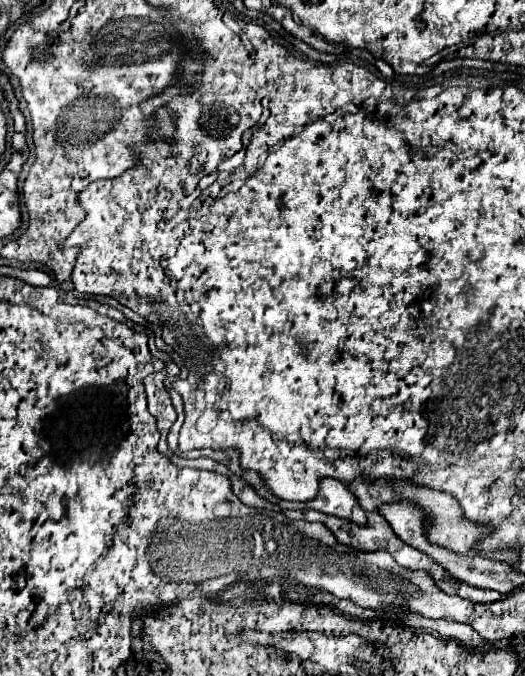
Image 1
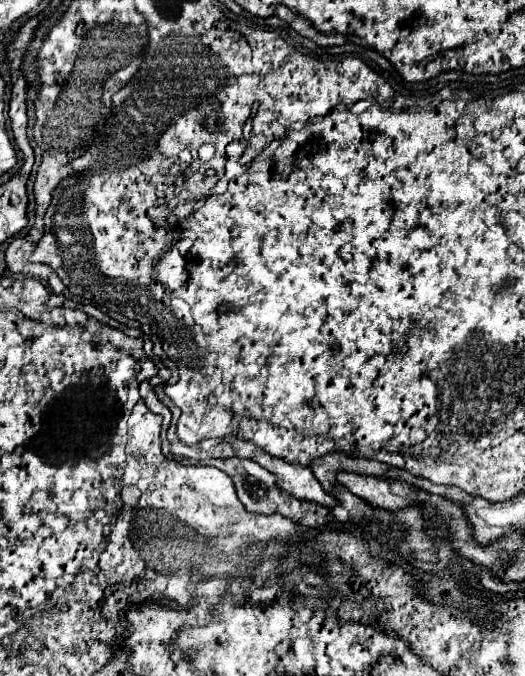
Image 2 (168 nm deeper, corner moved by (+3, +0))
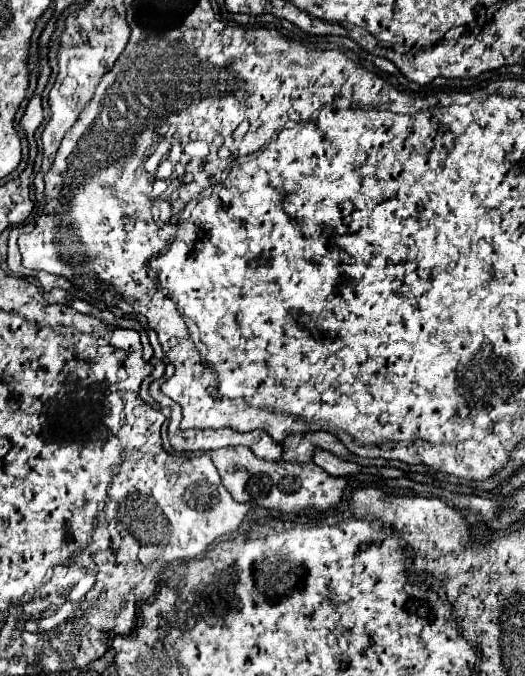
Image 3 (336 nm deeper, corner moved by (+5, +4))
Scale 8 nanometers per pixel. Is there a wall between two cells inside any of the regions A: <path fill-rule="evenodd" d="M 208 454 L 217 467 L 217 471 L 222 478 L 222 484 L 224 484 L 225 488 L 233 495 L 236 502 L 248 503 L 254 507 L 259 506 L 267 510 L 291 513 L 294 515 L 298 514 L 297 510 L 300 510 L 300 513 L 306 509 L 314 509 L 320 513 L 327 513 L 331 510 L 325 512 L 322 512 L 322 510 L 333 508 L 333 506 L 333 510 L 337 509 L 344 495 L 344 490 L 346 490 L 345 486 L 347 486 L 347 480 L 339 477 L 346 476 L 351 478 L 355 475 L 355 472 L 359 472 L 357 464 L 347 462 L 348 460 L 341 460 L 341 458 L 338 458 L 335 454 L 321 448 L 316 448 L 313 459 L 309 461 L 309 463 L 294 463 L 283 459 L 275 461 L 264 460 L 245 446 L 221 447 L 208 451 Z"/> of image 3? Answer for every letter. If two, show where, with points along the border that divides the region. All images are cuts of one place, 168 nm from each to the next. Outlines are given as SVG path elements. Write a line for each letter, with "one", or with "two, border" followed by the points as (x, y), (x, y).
A: two, border (312, 461), (328, 473), (339, 476)

